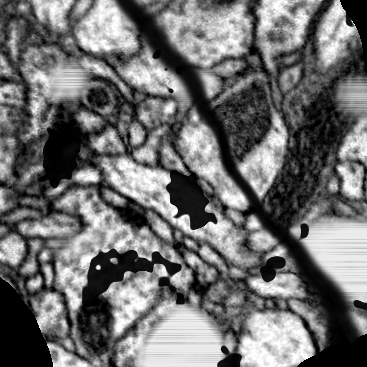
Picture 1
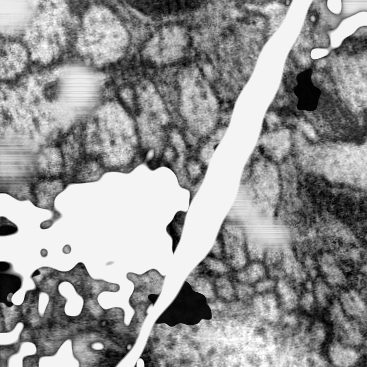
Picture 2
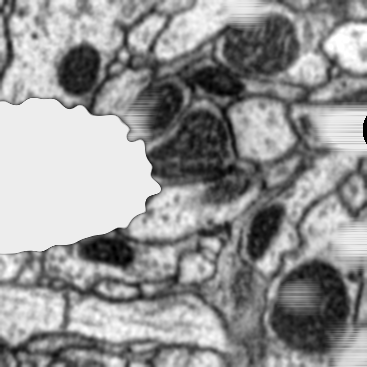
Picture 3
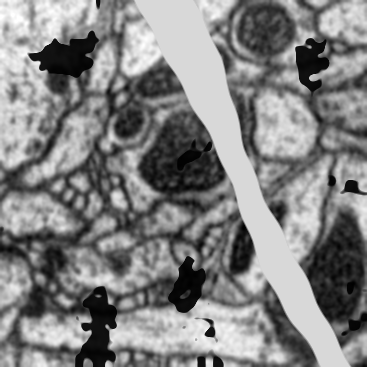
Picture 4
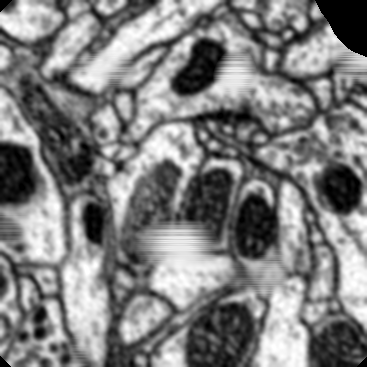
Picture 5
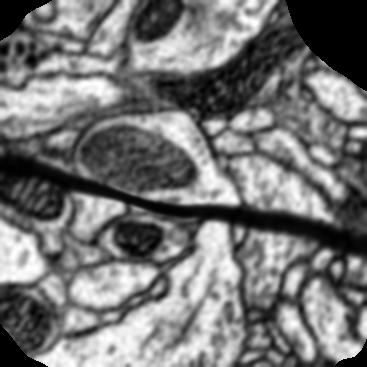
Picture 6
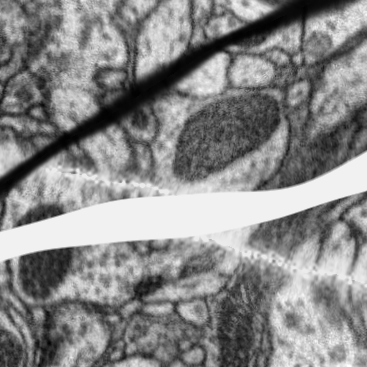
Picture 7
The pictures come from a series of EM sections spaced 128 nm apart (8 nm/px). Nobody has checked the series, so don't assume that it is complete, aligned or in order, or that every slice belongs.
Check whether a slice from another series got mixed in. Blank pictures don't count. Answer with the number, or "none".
2

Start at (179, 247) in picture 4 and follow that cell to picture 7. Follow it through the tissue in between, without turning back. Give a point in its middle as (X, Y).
(194, 312)

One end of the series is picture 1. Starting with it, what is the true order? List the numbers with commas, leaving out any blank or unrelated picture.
1, 7, 6, 5, 3, 4

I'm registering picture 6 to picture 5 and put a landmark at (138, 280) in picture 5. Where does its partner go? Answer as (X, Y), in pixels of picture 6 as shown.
(85, 154)

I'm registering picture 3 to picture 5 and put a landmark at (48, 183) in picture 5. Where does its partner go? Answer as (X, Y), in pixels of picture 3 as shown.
(279, 279)

